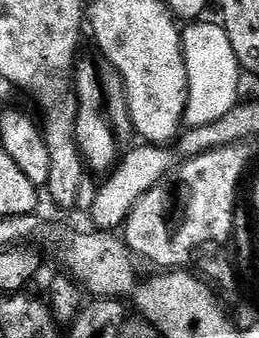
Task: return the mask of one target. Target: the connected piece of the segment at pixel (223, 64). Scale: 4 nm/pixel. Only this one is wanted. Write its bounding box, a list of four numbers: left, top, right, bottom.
[182,21,242,129]

